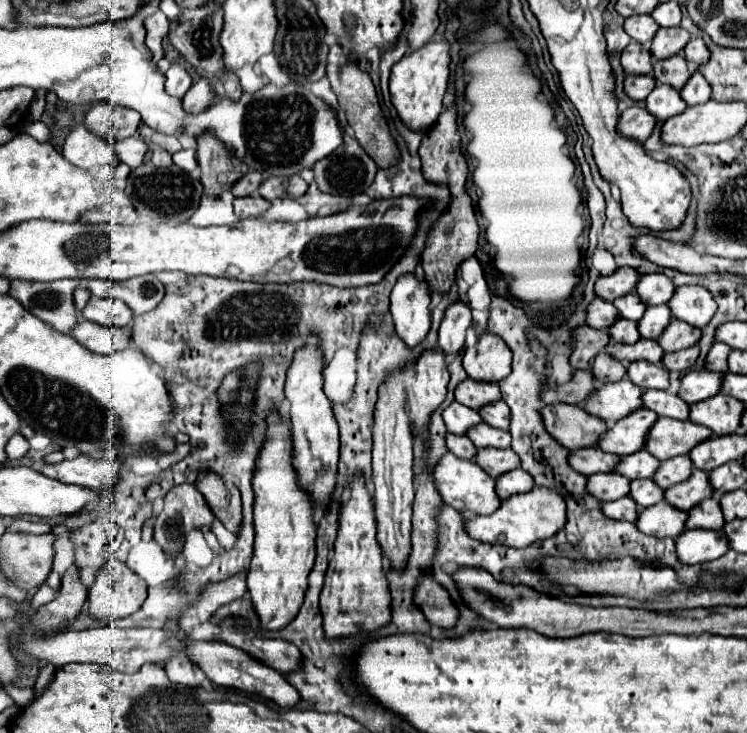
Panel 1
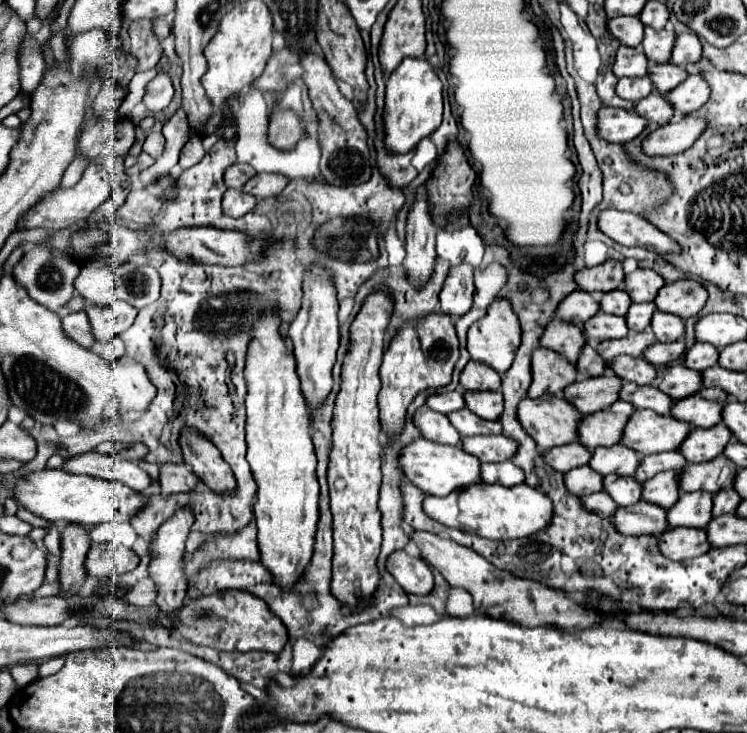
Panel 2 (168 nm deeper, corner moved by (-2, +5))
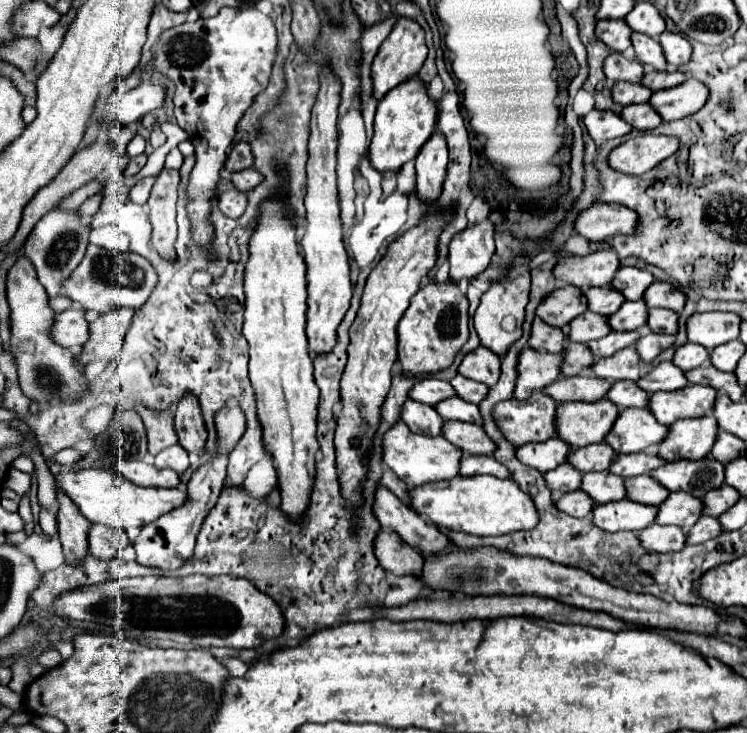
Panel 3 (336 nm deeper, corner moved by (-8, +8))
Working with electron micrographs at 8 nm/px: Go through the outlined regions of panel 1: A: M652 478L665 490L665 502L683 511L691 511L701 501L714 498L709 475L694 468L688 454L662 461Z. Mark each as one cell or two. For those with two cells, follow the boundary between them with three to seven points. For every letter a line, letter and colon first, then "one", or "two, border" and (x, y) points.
A: two, border (694, 468), (686, 480), (664, 489)

